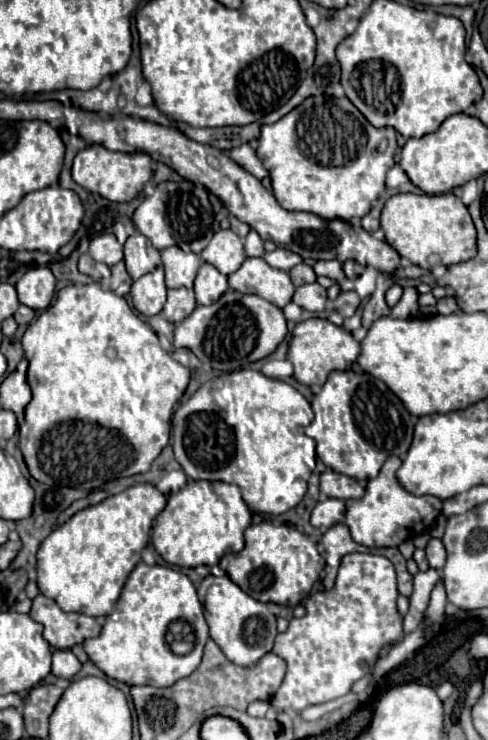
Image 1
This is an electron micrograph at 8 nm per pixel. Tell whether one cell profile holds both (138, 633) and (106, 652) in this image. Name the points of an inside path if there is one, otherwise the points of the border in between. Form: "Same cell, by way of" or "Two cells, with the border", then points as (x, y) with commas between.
Same cell, by way of (113, 653)

